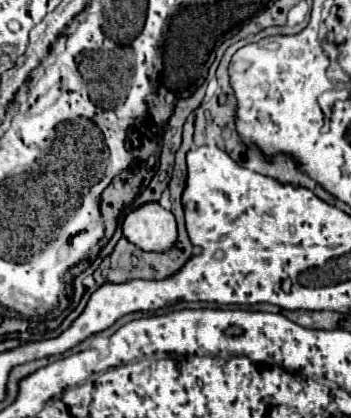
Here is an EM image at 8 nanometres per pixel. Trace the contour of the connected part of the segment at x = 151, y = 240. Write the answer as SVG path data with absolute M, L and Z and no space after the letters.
M157 201L145 203L125 215L123 235L143 251L169 251L177 239L175 217Z

